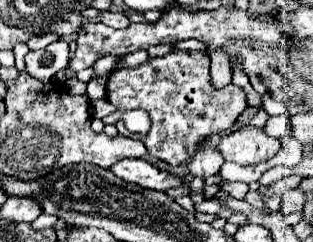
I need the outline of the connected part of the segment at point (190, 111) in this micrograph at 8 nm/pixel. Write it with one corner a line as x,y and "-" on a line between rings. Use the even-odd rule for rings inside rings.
169,52
161,58
149,58
147,62
143,62
137,68
117,68
111,72
109,80
107,80
107,100
121,112
125,110
133,110
133,108
141,108
151,116
151,130
145,136
139,134
131,134
125,124
119,120
117,122
117,130
121,136
129,136
129,138
139,138
147,152
171,166
179,166
183,162
187,162
195,152
197,146
209,138
211,134
221,134
227,132
237,116
247,108
247,100
245,100
245,92
233,84
227,84
221,90
215,90
211,84
211,76
209,76
209,56
205,52

